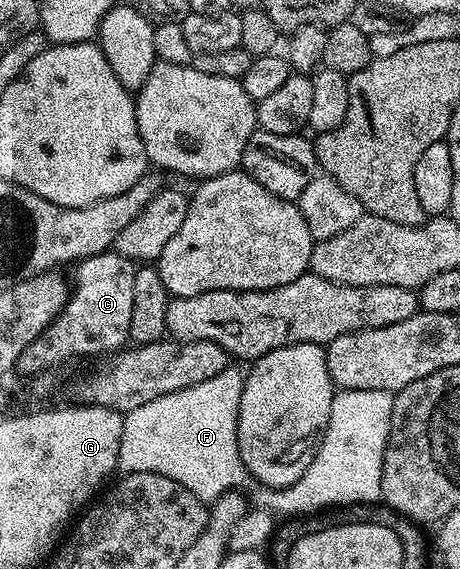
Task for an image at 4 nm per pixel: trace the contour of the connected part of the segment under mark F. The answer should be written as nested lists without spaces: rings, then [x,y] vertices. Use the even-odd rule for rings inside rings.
[[[236,366],[175,394],[163,394],[139,410],[123,416],[123,434],[119,442],[118,465],[126,473],[163,474],[179,486],[187,486],[195,498],[218,500],[225,492],[240,489],[247,480],[245,464],[239,454],[237,419],[245,376]]]

